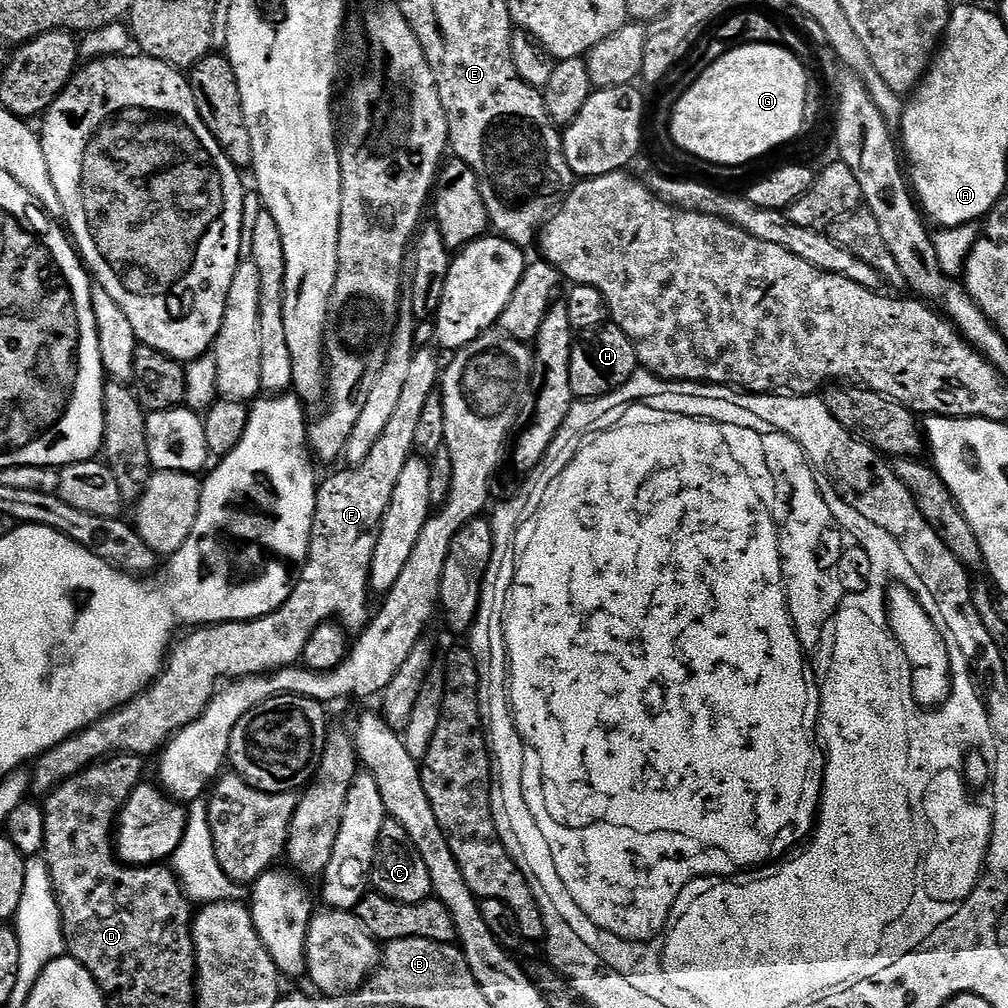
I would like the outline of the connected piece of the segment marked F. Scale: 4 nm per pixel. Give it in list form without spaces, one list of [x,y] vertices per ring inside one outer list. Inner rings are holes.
[[[420,346],[413,351],[398,407],[390,417],[386,430],[382,430],[382,438],[374,442],[374,450],[370,450],[366,462],[349,467],[347,469],[349,472],[340,472],[337,476],[326,477],[325,480],[323,477],[319,481],[316,489],[316,509],[312,519],[312,537],[308,547],[308,563],[301,570],[290,598],[286,598],[281,608],[265,616],[259,616],[257,620],[200,626],[189,631],[187,633],[189,636],[185,640],[177,639],[171,645],[170,655],[160,675],[148,685],[145,691],[139,692],[130,703],[116,708],[98,722],[86,726],[86,730],[74,734],[66,742],[36,757],[30,768],[30,792],[33,797],[47,797],[48,793],[54,791],[62,782],[74,778],[74,774],[86,771],[97,760],[117,754],[141,758],[149,758],[148,756],[152,755],[155,757],[177,732],[190,726],[190,722],[194,722],[203,714],[212,697],[216,695],[221,682],[240,680],[244,676],[263,676],[269,672],[277,672],[280,668],[293,667],[303,657],[306,642],[310,642],[310,634],[314,634],[318,626],[337,620],[352,634],[359,634],[368,627],[370,623],[368,579],[370,562],[374,558],[374,546],[378,546],[380,527],[390,506],[390,498],[394,498],[394,486],[398,486],[398,477],[402,475],[406,462],[413,459],[417,451],[415,434],[422,410],[425,409],[430,394],[438,390],[438,381],[442,375],[442,360],[436,357],[437,349],[432,348]]]

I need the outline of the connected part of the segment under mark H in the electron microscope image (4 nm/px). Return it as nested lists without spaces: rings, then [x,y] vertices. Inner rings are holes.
[[[600,324],[596,328],[579,333],[572,341],[570,386],[573,397],[596,400],[600,396],[608,396],[633,379],[637,371],[636,347],[617,324]]]

